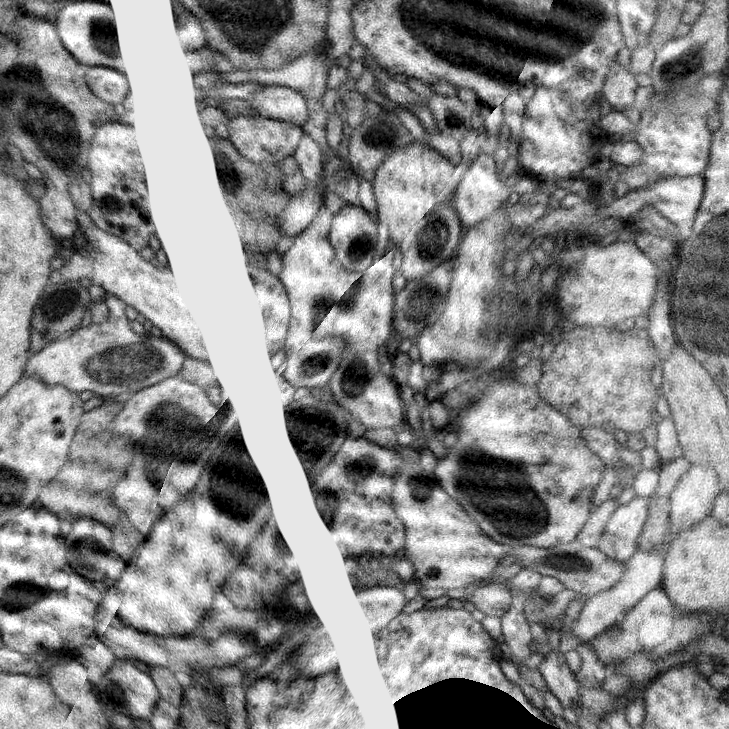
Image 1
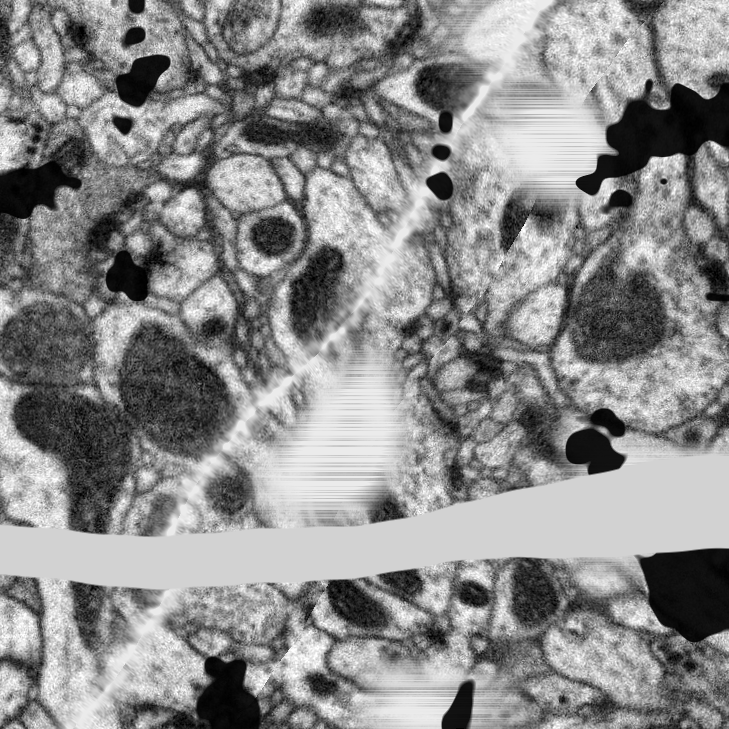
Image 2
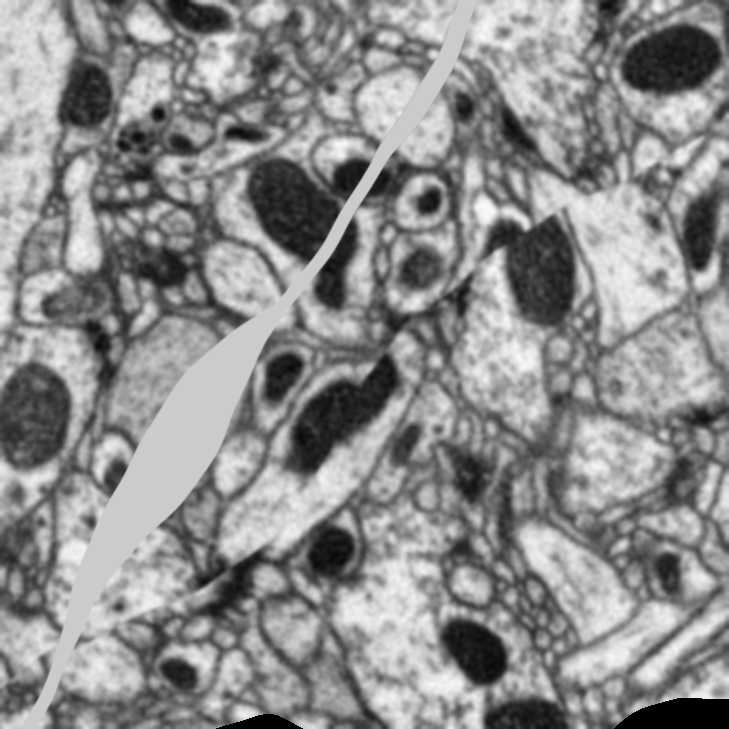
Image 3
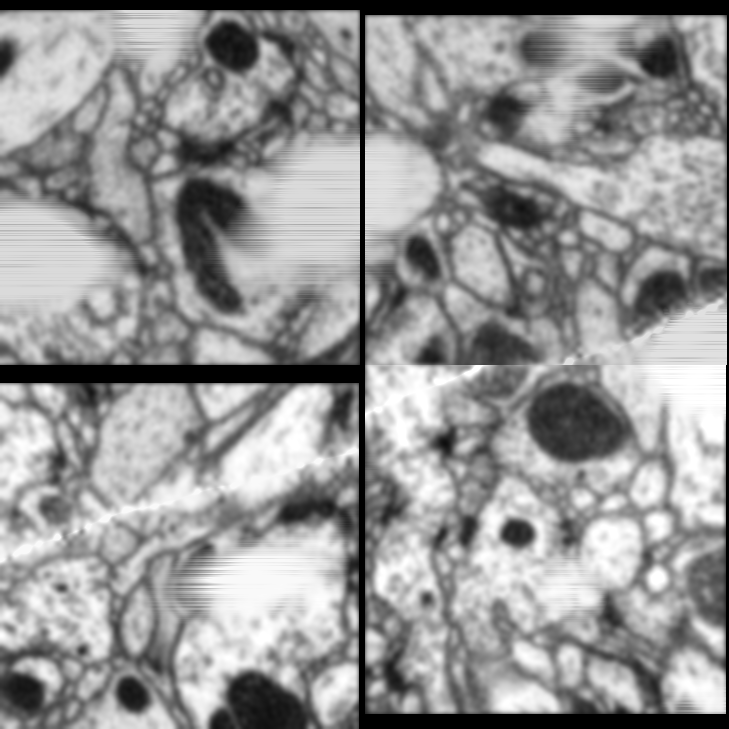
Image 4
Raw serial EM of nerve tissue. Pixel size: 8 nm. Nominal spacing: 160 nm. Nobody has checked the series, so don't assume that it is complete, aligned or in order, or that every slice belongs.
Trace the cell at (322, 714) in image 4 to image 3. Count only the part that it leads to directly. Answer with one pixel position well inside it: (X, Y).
(467, 583)

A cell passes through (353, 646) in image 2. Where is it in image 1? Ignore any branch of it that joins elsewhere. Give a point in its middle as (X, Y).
(491, 600)

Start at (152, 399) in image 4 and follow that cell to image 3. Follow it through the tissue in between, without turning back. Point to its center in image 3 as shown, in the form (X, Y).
(163, 365)

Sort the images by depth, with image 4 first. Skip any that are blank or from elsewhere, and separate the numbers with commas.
4, 3, 1, 2

